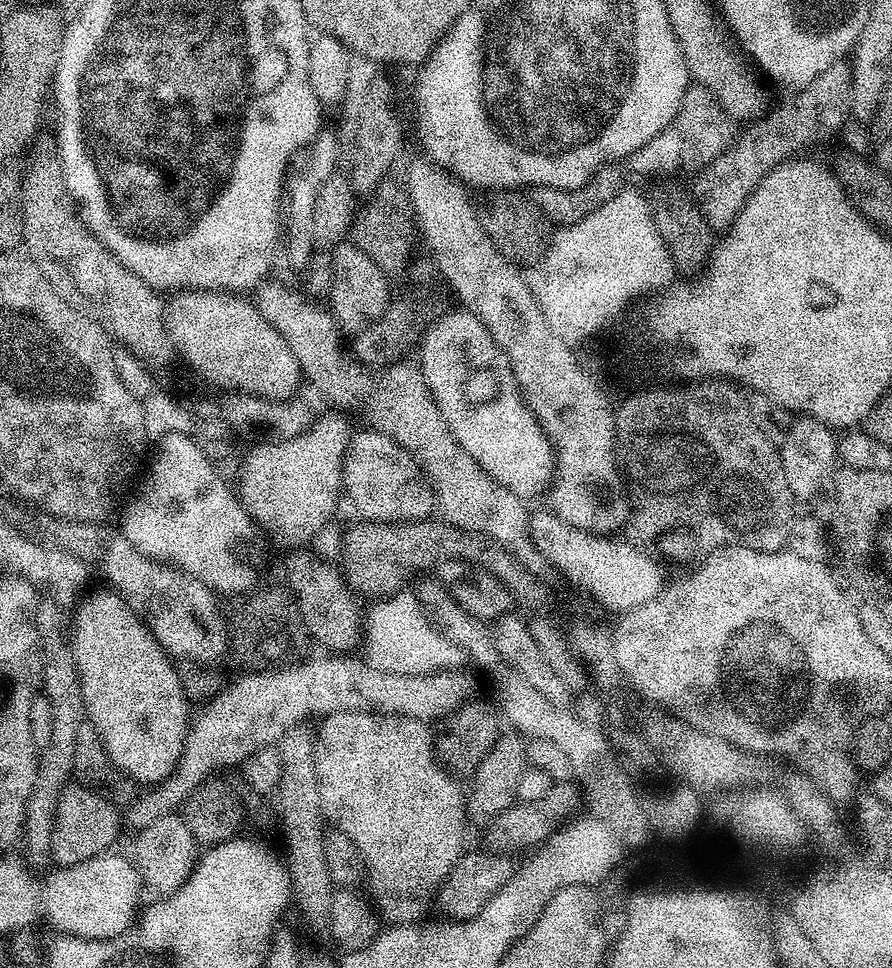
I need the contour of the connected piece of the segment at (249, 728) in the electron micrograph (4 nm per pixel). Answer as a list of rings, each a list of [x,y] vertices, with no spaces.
[[[320,654],[317,660],[305,659],[291,666],[280,666],[275,670],[256,670],[251,674],[244,674],[241,680],[236,680],[232,685],[218,692],[208,703],[208,709],[200,717],[191,721],[188,737],[184,740],[184,755],[180,757],[176,771],[159,785],[155,790],[139,797],[131,805],[126,820],[136,824],[137,829],[145,828],[152,824],[160,816],[169,815],[173,810],[179,809],[187,800],[189,794],[199,784],[213,775],[215,768],[228,768],[231,764],[243,765],[245,761],[253,757],[256,752],[280,742],[288,732],[301,727],[311,716],[323,718],[333,716],[339,712],[375,712],[381,716],[409,716],[415,720],[433,722],[443,721],[452,713],[459,710],[463,704],[473,699],[472,676],[465,670],[441,670],[429,672],[427,676],[422,674],[394,674],[374,670],[363,659],[345,658],[340,654]]]

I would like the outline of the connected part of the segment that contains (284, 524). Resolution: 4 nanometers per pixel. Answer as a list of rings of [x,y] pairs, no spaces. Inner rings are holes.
[[[328,410],[325,416],[317,415],[312,427],[298,438],[257,443],[240,468],[240,503],[248,509],[252,521],[285,544],[285,549],[307,545],[336,516],[344,487],[344,456],[354,433],[344,416]]]

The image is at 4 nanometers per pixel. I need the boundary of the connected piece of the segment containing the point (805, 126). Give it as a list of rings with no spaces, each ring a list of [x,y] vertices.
[[[837,62],[831,64],[814,82],[810,82],[805,88],[799,89],[795,93],[793,100],[785,102],[781,108],[773,107],[763,118],[749,123],[748,128],[739,133],[738,139],[732,143],[714,162],[705,164],[699,169],[696,185],[690,188],[691,195],[696,201],[696,207],[704,215],[704,221],[713,230],[727,230],[736,221],[742,206],[760,183],[762,178],[770,170],[774,170],[779,164],[786,160],[799,157],[803,148],[812,148],[815,144],[820,144],[823,140],[828,140],[844,124],[844,119],[849,119],[850,109],[850,86],[852,85],[852,70],[847,63]]]

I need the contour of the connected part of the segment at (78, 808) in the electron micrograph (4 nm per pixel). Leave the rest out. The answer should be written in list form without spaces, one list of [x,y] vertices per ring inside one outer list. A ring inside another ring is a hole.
[[[69,783],[68,787],[62,790],[62,798],[58,798],[56,816],[54,818],[54,830],[52,831],[52,846],[50,855],[56,859],[55,863],[60,866],[70,864],[81,864],[95,856],[103,856],[109,851],[108,848],[120,836],[120,820],[122,824],[122,812],[117,805],[111,804],[106,798],[94,794],[88,788],[79,783]]]

